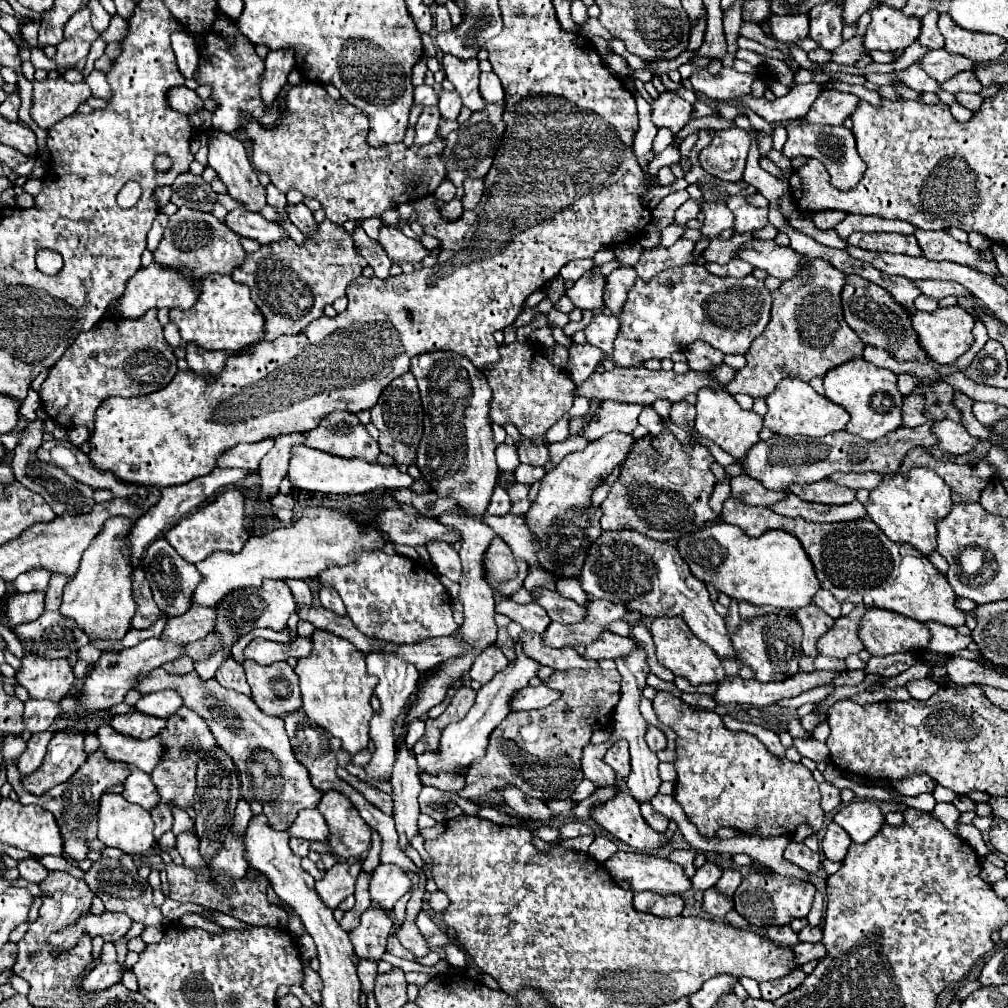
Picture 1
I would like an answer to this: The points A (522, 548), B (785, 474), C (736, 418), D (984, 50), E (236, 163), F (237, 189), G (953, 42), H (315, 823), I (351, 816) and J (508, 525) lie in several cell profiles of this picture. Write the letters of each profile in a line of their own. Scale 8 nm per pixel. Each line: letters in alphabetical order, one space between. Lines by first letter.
A J
B
C
D G
E F
H
I

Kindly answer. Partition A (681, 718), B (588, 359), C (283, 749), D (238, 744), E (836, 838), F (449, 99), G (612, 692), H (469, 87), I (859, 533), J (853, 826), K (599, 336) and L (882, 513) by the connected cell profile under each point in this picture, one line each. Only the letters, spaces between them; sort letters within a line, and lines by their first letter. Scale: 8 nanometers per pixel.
A
B
C D
E
F
G
H
I
J
K
L

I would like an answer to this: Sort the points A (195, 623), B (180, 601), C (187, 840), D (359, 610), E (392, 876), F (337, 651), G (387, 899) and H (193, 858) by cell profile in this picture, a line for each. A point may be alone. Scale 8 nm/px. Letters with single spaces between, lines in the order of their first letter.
A
B
C H
D
E G
F

